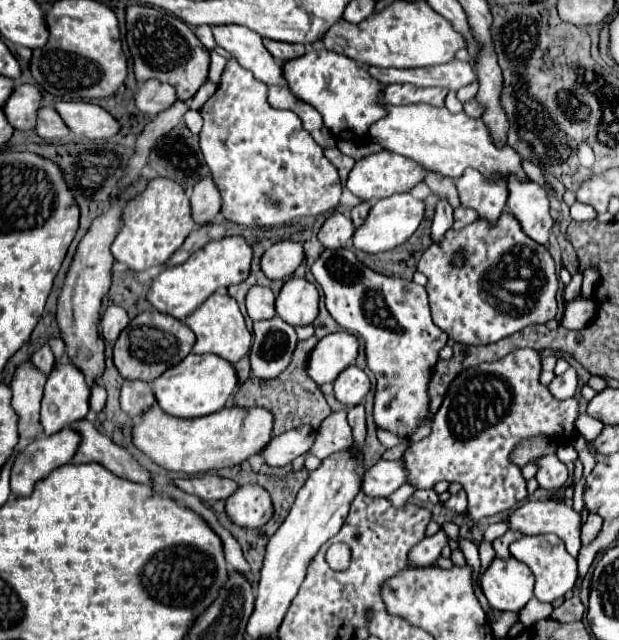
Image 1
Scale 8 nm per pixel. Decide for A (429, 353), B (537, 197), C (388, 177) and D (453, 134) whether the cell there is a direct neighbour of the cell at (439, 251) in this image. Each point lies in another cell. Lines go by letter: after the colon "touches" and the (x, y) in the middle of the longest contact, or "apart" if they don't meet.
A: touches (431, 314)
B: touches (523, 230)
C: apart
D: apart

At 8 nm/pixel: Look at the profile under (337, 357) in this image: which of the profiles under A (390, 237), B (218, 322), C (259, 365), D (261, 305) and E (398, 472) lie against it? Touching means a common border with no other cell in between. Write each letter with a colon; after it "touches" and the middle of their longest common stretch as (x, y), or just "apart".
A: apart
B: apart
C: apart
D: apart
E: apart

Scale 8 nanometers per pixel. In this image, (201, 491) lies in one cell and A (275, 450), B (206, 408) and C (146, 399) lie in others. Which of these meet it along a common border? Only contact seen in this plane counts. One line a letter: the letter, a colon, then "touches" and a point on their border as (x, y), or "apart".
A: apart
B: apart
C: apart

